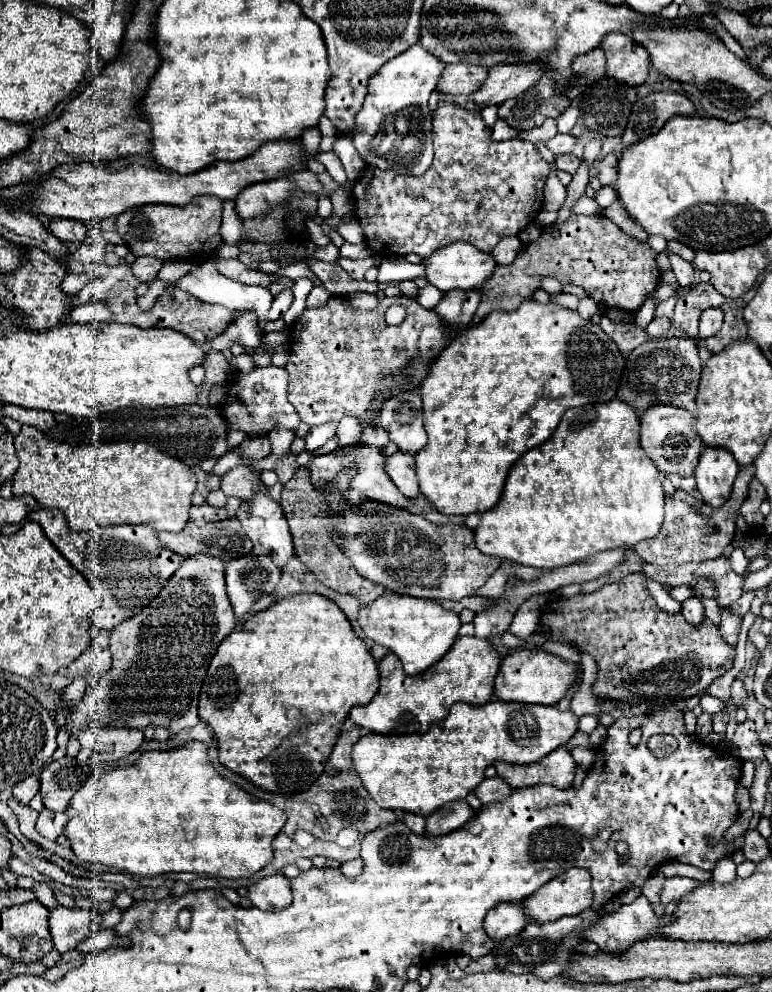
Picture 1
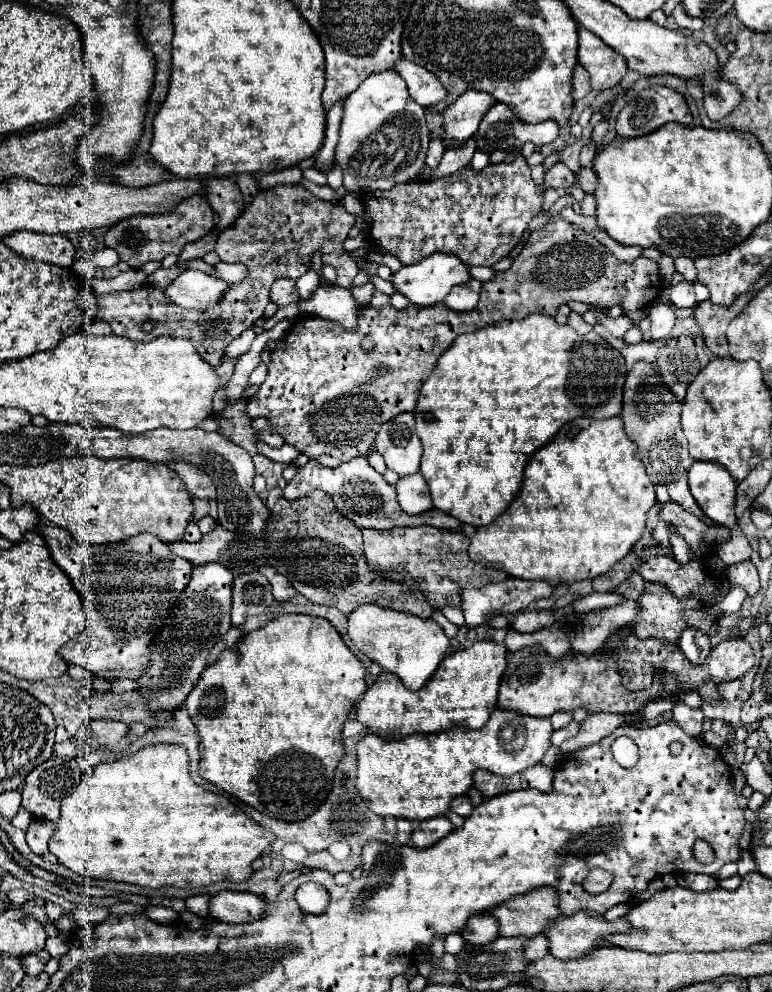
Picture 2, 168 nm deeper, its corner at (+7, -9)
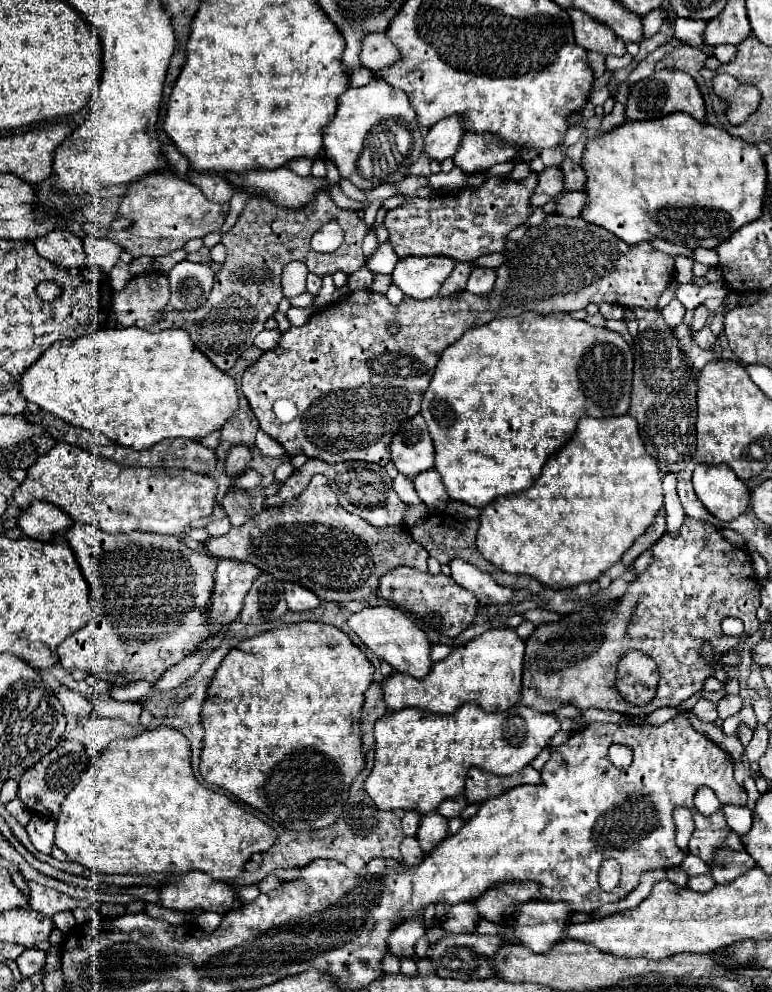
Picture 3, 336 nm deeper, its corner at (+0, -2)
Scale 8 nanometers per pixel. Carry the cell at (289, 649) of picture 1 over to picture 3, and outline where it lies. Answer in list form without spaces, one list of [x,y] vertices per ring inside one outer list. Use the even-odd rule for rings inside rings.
[[[292,623],[292,625],[280,625],[272,631],[264,631],[260,635],[254,635],[246,641],[242,641],[238,647],[234,647],[220,667],[216,669],[214,679],[208,685],[206,691],[206,701],[202,707],[202,725],[204,725],[204,747],[202,747],[202,757],[200,757],[200,773],[206,783],[224,787],[244,803],[256,807],[258,811],[266,813],[272,821],[294,829],[294,831],[310,831],[310,829],[322,829],[332,825],[340,813],[342,807],[348,799],[348,789],[354,781],[354,777],[362,771],[364,767],[364,755],[360,747],[360,711],[364,703],[364,691],[370,687],[374,675],[374,665],[366,659],[366,655],[350,641],[350,637],[340,631],[334,625],[326,623]]]

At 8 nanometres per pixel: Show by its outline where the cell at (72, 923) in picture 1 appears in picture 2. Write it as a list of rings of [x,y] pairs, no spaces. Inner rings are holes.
[[[29,954],[29,956],[21,956],[19,958],[23,964],[25,974],[39,974],[45,968],[45,958],[39,958],[39,954]]]

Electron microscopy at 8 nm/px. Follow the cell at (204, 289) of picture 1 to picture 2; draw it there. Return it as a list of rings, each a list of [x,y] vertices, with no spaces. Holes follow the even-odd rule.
[[[185,270],[167,286],[165,296],[181,308],[207,310],[217,304],[227,288],[229,284],[219,278],[213,278],[199,270]]]

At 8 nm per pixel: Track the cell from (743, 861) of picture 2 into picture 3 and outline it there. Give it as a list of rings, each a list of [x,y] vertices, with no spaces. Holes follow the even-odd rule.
[[[736,833],[728,835],[724,847],[714,855],[714,861],[710,863],[716,883],[728,883],[752,869],[754,865],[756,861],[746,853],[742,839]]]

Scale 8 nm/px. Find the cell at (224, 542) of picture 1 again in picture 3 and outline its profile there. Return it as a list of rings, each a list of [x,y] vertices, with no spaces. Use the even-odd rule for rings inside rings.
[[[316,475],[310,485],[286,505],[264,509],[252,521],[232,527],[222,537],[204,541],[206,551],[218,559],[238,559],[256,565],[282,581],[298,583],[322,601],[348,603],[378,597],[378,581],[396,567],[414,567],[426,571],[428,553],[414,543],[404,525],[372,527],[362,517],[348,513],[338,505],[326,477]]]

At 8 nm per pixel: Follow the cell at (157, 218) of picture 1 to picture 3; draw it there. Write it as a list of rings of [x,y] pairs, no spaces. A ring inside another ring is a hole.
[[[153,172],[138,179],[124,195],[118,215],[110,225],[108,239],[118,243],[134,259],[144,255],[162,257],[182,249],[194,237],[218,231],[222,227],[220,219],[224,221],[222,205],[208,201],[198,185],[170,173]]]

